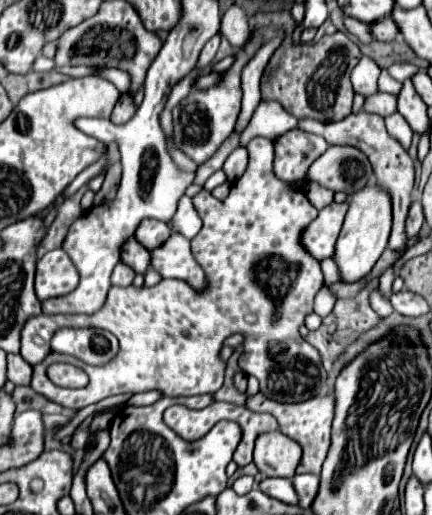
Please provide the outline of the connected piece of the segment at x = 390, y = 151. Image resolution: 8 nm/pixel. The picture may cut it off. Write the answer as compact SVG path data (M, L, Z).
M358 112L352 114L340 122L320 122L320 120L298 120L298 128L312 132L312 134L320 134L324 136L330 144L340 144L340 146L356 146L360 148L368 158L370 164L374 168L374 176L376 176L376 184L382 186L384 190L388 190L390 198L392 198L392 214L394 214L394 224L392 224L392 234L390 234L390 242L388 248L398 252L398 256L404 254L408 236L404 230L406 224L406 216L408 216L408 208L410 208L410 192L414 186L414 160L408 156L408 152L400 146L400 142L396 142L384 128L384 118L376 116L376 114L368 114L368 112Z

